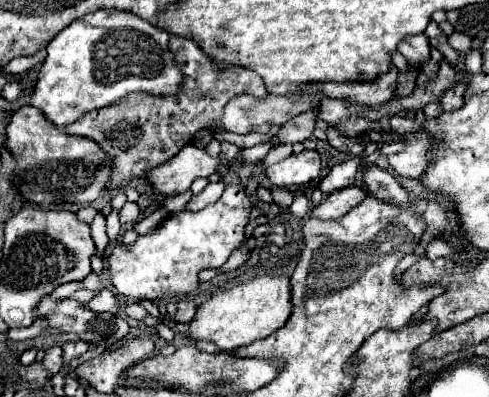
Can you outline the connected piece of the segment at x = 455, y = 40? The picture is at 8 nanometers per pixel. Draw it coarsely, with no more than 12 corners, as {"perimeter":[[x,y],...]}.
{"perimeter":[[461,32],[449,36],[457,52],[467,54],[473,48],[473,38]]}

